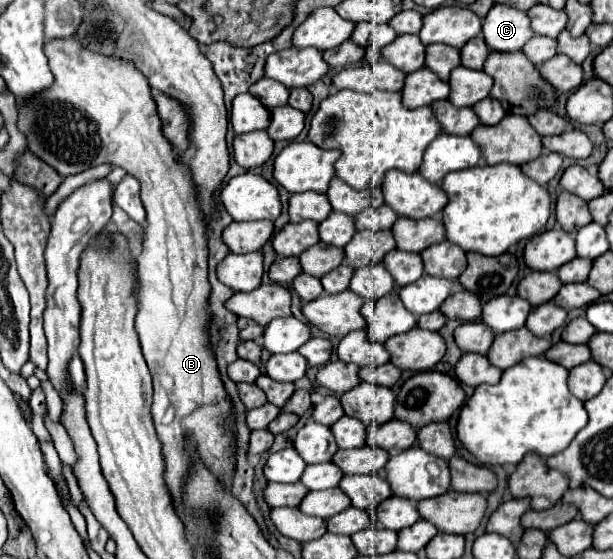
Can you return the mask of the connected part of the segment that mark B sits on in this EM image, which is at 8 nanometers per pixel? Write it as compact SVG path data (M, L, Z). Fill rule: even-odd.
M74 37L56 39L44 43L44 53L50 61L50 71L54 75L54 83L26 99L18 105L18 129L26 135L28 151L54 167L62 177L82 173L90 167L112 163L116 167L126 169L140 181L142 187L142 203L146 209L148 227L144 229L144 249L138 257L138 277L142 289L138 293L138 313L136 313L136 333L140 337L144 359L150 367L154 379L154 425L158 439L162 441L164 461L166 461L166 485L172 493L174 507L180 505L182 481L188 473L190 457L184 453L184 439L194 439L202 461L216 473L224 485L230 487L228 473L234 469L230 457L230 445L226 429L226 417L230 409L230 401L222 379L218 375L214 353L208 345L208 247L206 247L206 225L196 203L196 187L192 183L192 175L188 167L178 163L178 157L172 153L172 145L162 135L162 123L156 113L156 105L150 93L150 85L146 77L132 65L128 59L116 59L102 53L92 53L92 49L84 49L80 41Z

